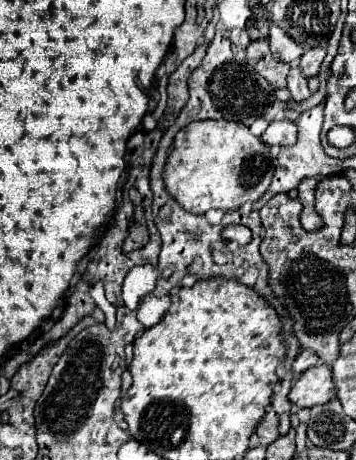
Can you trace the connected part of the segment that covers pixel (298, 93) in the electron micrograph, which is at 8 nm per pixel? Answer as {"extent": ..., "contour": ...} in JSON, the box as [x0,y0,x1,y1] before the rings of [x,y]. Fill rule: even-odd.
{"extent":[286,60,310,102],"contour":[[[294,60],[290,66],[292,66],[292,70],[288,74],[288,86],[286,86],[290,90],[290,102],[302,102],[310,96],[310,90],[308,90],[306,78],[298,70],[298,60]]]}

